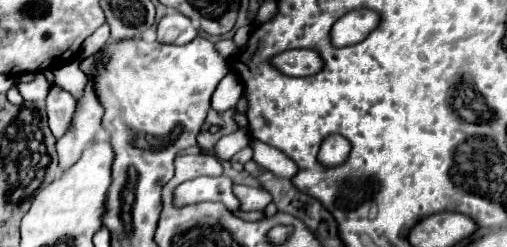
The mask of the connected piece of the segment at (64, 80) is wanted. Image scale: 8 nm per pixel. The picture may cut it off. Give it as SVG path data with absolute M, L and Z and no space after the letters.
M72 58L66 64L56 66L52 72L56 76L56 84L60 84L64 90L72 92L76 102L80 102L80 98L84 96L84 86L88 82L86 74L82 74L82 70L80 70L80 60Z

